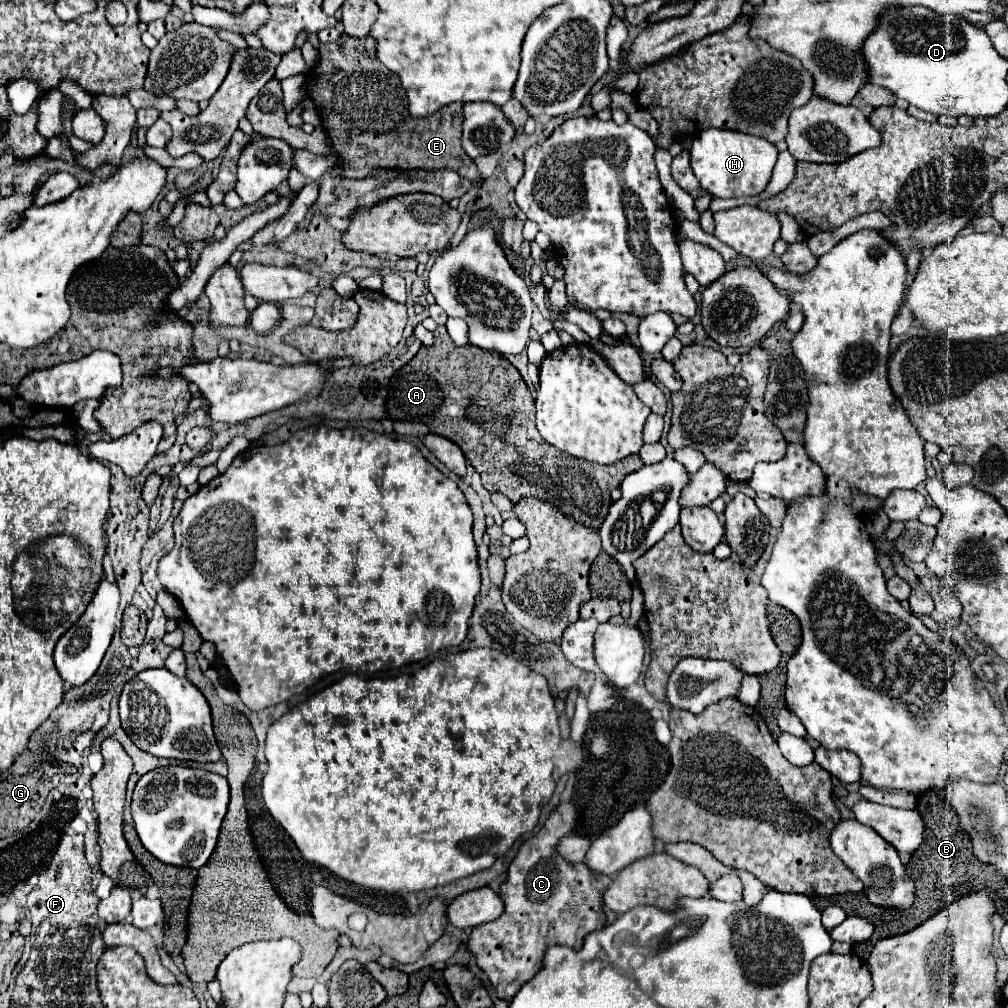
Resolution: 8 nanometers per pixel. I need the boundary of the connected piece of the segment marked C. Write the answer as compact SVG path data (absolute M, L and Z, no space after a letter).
M561 802L549 814L543 828L521 844L517 858L509 866L507 880L499 890L505 912L497 920L473 928L469 934L467 948L475 954L479 968L489 976L491 984L497 988L497 996L503 1000L511 1000L519 988L543 968L543 952L551 944L579 950L589 932L605 926L601 900L613 876L597 878L587 870L577 872L577 866L557 852L559 840L573 832L575 820L575 802Z

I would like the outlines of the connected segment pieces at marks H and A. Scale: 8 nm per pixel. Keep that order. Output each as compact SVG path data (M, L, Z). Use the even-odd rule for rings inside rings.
M709 128L701 132L689 150L693 174L699 178L703 190L717 198L739 198L739 196L759 196L773 174L777 162L777 148L757 136L747 136L741 132L729 132L719 128Z
M437 326L437 330L433 332L433 338L435 338L433 346L421 346L417 356L401 372L393 376L391 392L387 400L389 418L427 424L433 434L445 436L451 442L455 442L463 450L469 464L481 474L483 486L489 492L501 492L511 502L517 502L523 496L543 498L555 504L561 512L571 514L579 524L591 530L597 530L599 524L605 520L607 510L611 506L609 492L613 488L619 488L627 474L643 466L641 458L635 454L635 456L623 458L623 462L619 464L599 466L599 464L591 464L591 462L567 456L565 452L559 452L557 448L551 448L551 444L547 444L535 428L535 402L529 394L529 388L525 380L521 378L519 370L505 356L475 348L471 344L455 346L445 326Z

